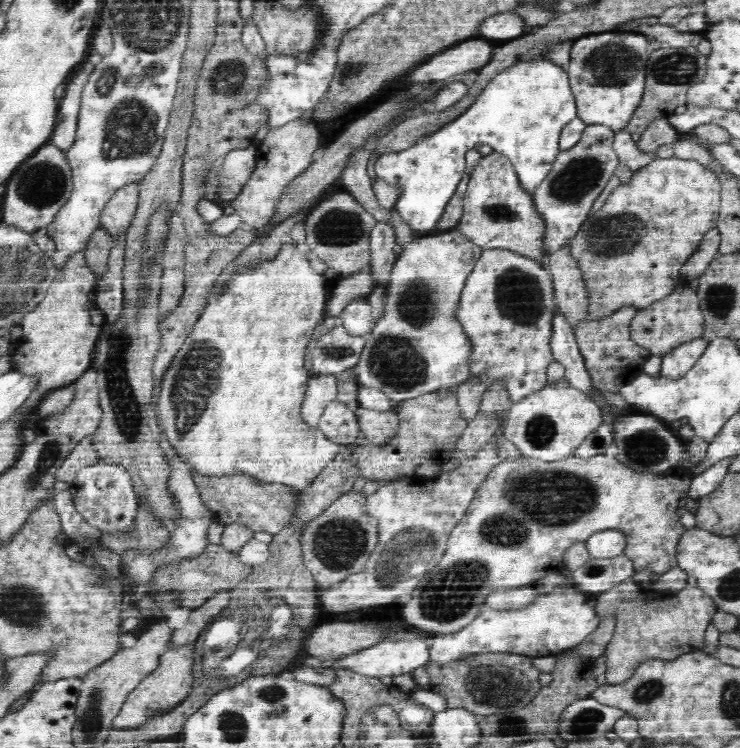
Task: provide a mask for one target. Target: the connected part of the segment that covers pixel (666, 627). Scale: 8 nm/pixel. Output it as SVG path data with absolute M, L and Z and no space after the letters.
M628 578L618 586L596 596L599 620L615 618L615 629L603 652L606 656L605 677L608 684L632 678L636 668L650 659L674 660L684 653L703 652L705 631L717 610L714 599L702 588L686 585L673 597L665 598L654 588L642 588Z

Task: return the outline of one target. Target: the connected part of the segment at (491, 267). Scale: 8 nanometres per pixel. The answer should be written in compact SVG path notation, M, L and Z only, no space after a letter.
M485 249L466 279L456 310L456 321L462 325L464 335L472 345L469 376L483 378L487 387L501 377L506 377L503 387L514 403L548 385L547 369L554 362L550 348L553 314L558 310L554 301L553 278L546 267L508 249Z

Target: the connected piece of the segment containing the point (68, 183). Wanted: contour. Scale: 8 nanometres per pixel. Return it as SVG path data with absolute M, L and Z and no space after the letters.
M46 143L46 146L38 148L28 160L17 167L9 179L3 194L1 220L8 226L15 226L28 233L47 227L73 191L73 178L67 156L54 144Z

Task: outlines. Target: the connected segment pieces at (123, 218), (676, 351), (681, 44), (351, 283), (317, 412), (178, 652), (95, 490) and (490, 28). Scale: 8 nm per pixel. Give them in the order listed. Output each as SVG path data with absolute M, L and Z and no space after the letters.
M124 184L114 192L100 215L101 228L105 228L114 238L124 234L132 224L139 203L139 185Z
M704 338L691 340L672 349L662 357L662 371L659 376L682 378L698 363L708 348L709 341Z
M626 21L617 30L625 32L640 33L650 38L656 38L662 44L673 46L674 48L696 47L700 40L705 38L703 32L678 32L675 27L663 24L648 25L640 24L636 21Z
M366 265L360 272L341 277L333 284L328 304L325 307L326 315L337 317L340 320L342 311L355 299L366 298L376 288L375 277L371 275L371 268Z
M338 375L316 376L310 378L302 402L302 418L310 426L318 426L324 408L336 401Z
M194 643L184 646L169 646L156 667L136 688L130 692L122 708L114 718L116 729L130 730L144 724L149 718L164 714L180 704L192 688L192 663Z
M98 460L96 464L80 468L70 483L69 494L76 510L90 526L110 534L126 534L132 530L139 502L130 473L122 465Z
M502 12L489 16L477 29L477 37L494 40L511 40L522 36L522 32L528 28L524 19L514 12Z

